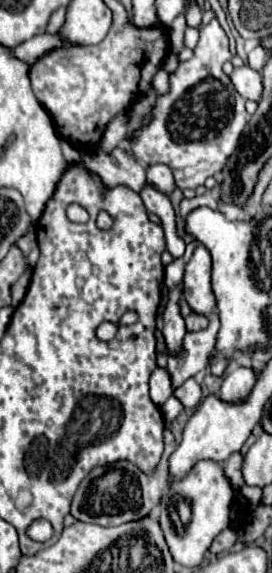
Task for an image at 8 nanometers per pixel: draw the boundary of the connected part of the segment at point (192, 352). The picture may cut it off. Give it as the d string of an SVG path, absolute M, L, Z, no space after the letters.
M217 314L211 316L211 324L201 334L186 332L181 354L169 356L167 362L169 376L173 376L173 390L179 388L187 378L193 378L197 372L209 366L209 356L213 356L213 344L217 342L217 332L219 332Z

